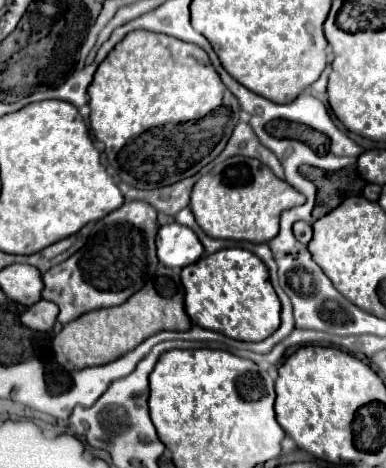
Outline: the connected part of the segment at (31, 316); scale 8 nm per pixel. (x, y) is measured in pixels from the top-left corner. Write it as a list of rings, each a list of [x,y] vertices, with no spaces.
[[[44,299],[38,301],[38,303],[34,303],[32,307],[28,307],[20,315],[20,321],[26,327],[34,329],[34,331],[50,331],[54,327],[56,319],[58,319],[58,307],[56,307],[56,303],[44,301]]]

